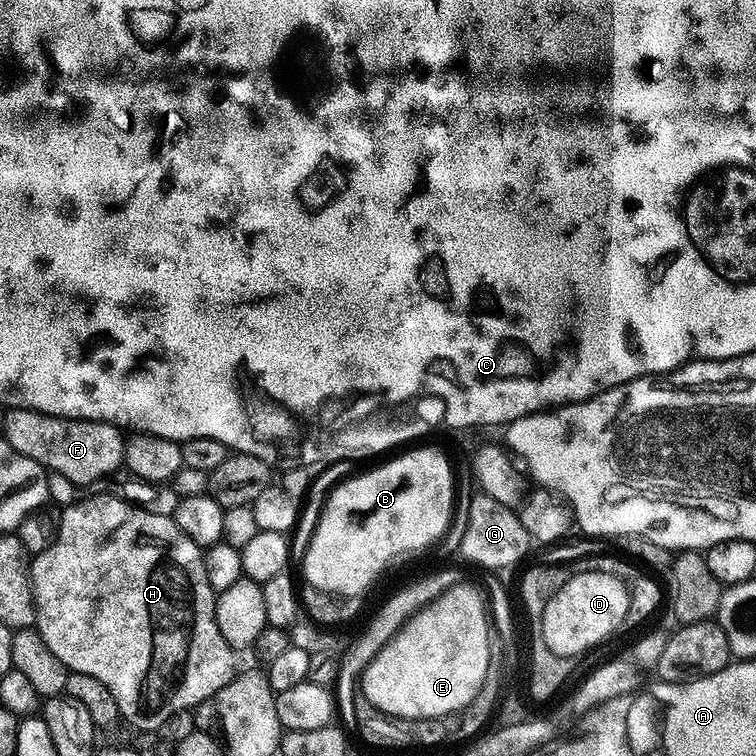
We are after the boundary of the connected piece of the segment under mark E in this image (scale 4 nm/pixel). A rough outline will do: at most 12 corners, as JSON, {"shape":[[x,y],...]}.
{"shape":[[459,582],[369,662],[386,716],[461,711],[484,676],[490,616]]}

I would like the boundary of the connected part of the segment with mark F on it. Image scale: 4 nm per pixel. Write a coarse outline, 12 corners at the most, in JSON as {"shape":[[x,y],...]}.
{"shape":[[8,408],[2,439],[70,482],[121,471],[115,424]]}

